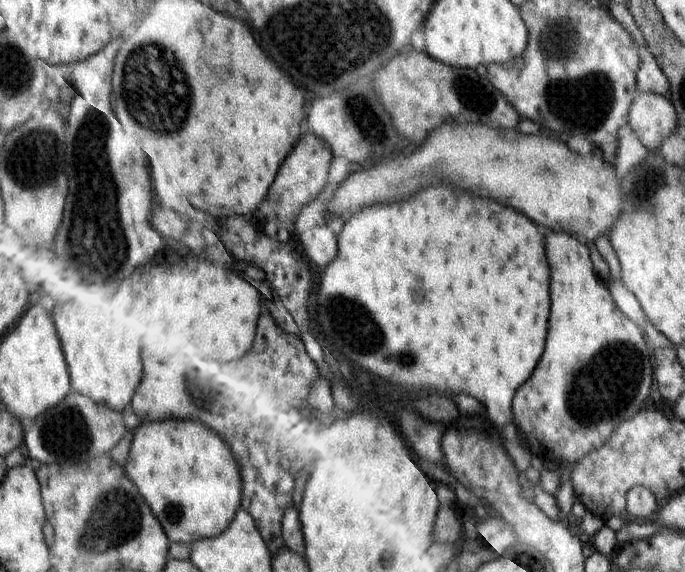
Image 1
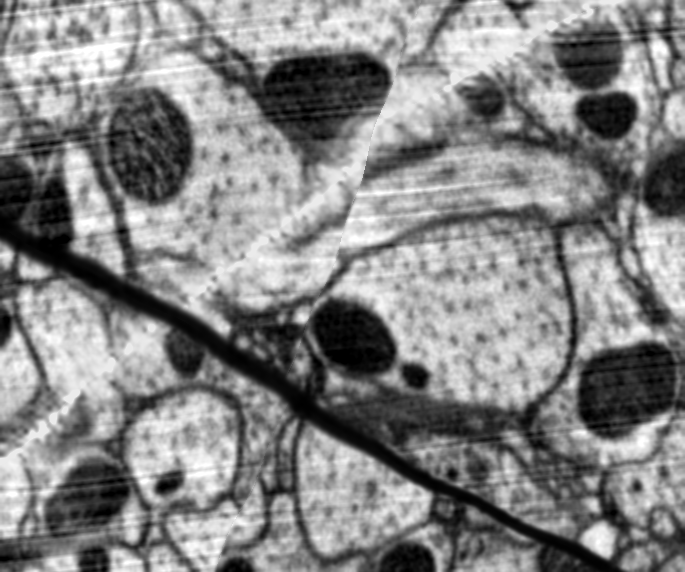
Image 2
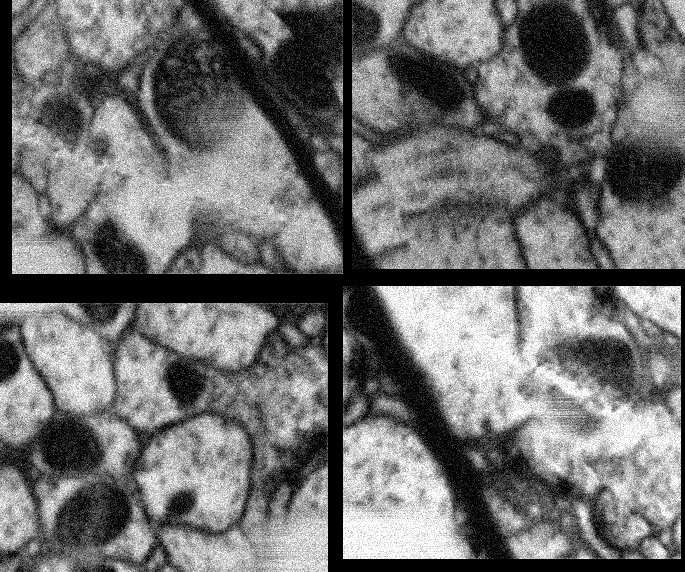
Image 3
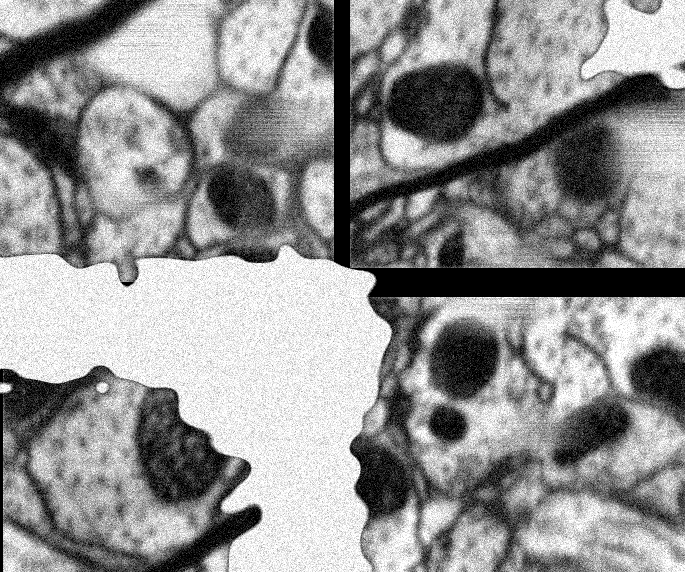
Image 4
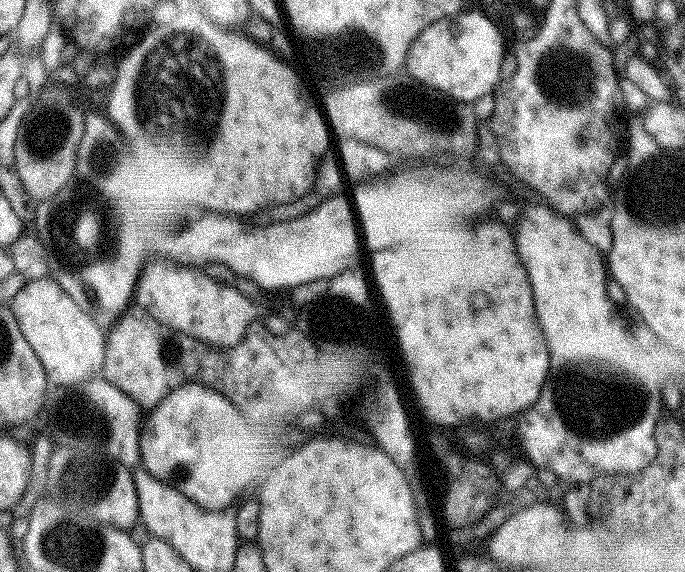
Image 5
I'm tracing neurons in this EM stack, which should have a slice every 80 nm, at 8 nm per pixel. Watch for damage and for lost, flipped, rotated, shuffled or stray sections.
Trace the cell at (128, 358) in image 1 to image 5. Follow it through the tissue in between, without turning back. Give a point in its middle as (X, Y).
(75, 350)

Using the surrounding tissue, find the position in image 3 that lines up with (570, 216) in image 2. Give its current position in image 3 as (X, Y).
(536, 207)

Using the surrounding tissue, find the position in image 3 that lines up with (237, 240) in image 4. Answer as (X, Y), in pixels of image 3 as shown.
(98, 550)

